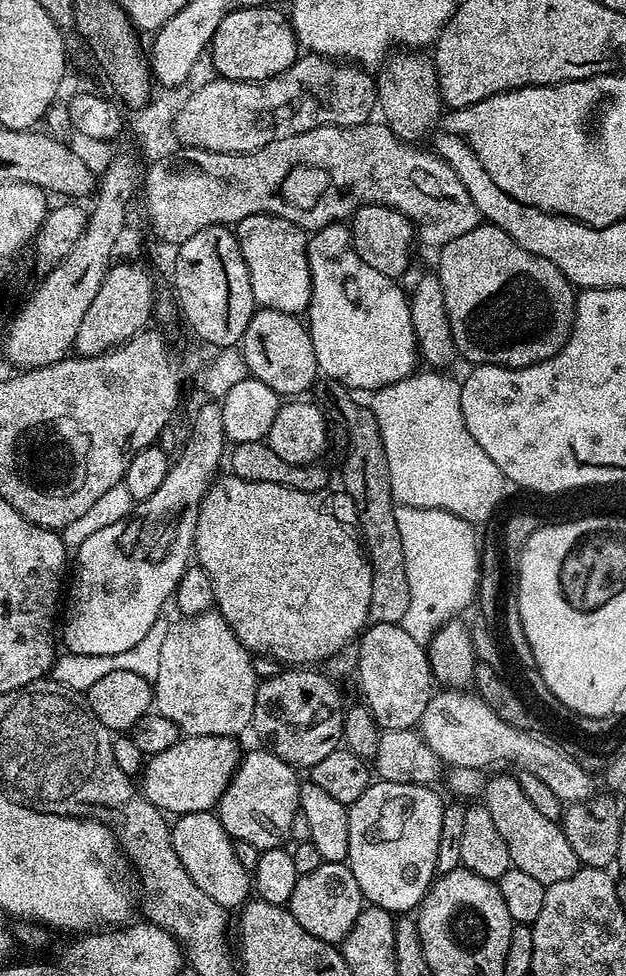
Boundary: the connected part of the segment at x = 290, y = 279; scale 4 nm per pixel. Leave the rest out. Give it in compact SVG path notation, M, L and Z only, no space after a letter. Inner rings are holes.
M265 212L254 214L250 218L242 218L234 228L236 240L242 250L242 258L246 262L246 270L250 274L250 290L254 290L254 298L260 308L282 310L295 316L307 313L312 283L308 270L308 241L309 233L299 228L294 222L286 222L286 218L268 216Z

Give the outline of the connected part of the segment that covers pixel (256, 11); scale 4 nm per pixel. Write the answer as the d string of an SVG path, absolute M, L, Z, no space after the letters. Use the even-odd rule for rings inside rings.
M263 6L261 8L234 10L233 13L223 18L212 38L211 54L217 77L225 80L269 80L282 74L297 60L298 45L296 35L292 30L291 19L285 13L283 16L276 8Z

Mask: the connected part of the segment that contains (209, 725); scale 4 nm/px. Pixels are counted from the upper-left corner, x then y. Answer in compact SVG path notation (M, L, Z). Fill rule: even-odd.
M213 610L211 612L203 612L197 616L177 619L177 624L173 623L169 627L166 638L162 641L162 655L158 658L158 674L154 681L154 708L157 713L166 718L170 718L170 722L174 722L174 726L178 726L184 736L230 736L239 737L239 732L248 732L252 723L252 715L254 714L254 698L256 697L256 685L258 683L257 676L252 665L253 653L242 646L242 642L238 642L238 638L234 634L234 630L230 630L230 626L226 622L226 618L222 618L219 612Z

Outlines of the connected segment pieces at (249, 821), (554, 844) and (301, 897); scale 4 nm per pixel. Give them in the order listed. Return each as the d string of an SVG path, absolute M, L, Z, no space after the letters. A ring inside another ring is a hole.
M256 746L253 752L245 751L240 757L240 766L232 775L232 781L226 786L218 805L218 815L226 834L233 841L250 842L250 846L258 849L279 848L291 837L290 822L294 822L294 814L300 811L300 785L297 769L291 764L282 762L274 753L263 746Z
M493 775L484 788L482 803L486 810L490 810L490 818L494 818L494 826L498 829L498 834L502 834L502 842L506 842L506 850L510 850L512 867L531 874L547 886L562 882L562 878L570 878L570 874L574 874L582 866L570 847L570 842L566 842L563 827L555 820L546 819L531 804L515 775Z
M323 863L318 866L318 870L313 870L305 876L296 877L294 894L290 894L286 907L289 912L294 914L294 918L298 918L298 926L302 926L302 930L314 934L314 938L322 938L322 942L339 945L350 934L354 922L358 922L358 914L366 907L366 901L358 886L358 878L354 878L354 874L348 869L347 863Z

